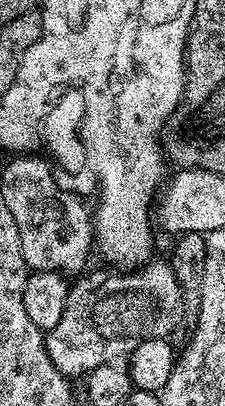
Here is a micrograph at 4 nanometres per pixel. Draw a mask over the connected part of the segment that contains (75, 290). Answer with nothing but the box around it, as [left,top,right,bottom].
[44,261,180,375]

